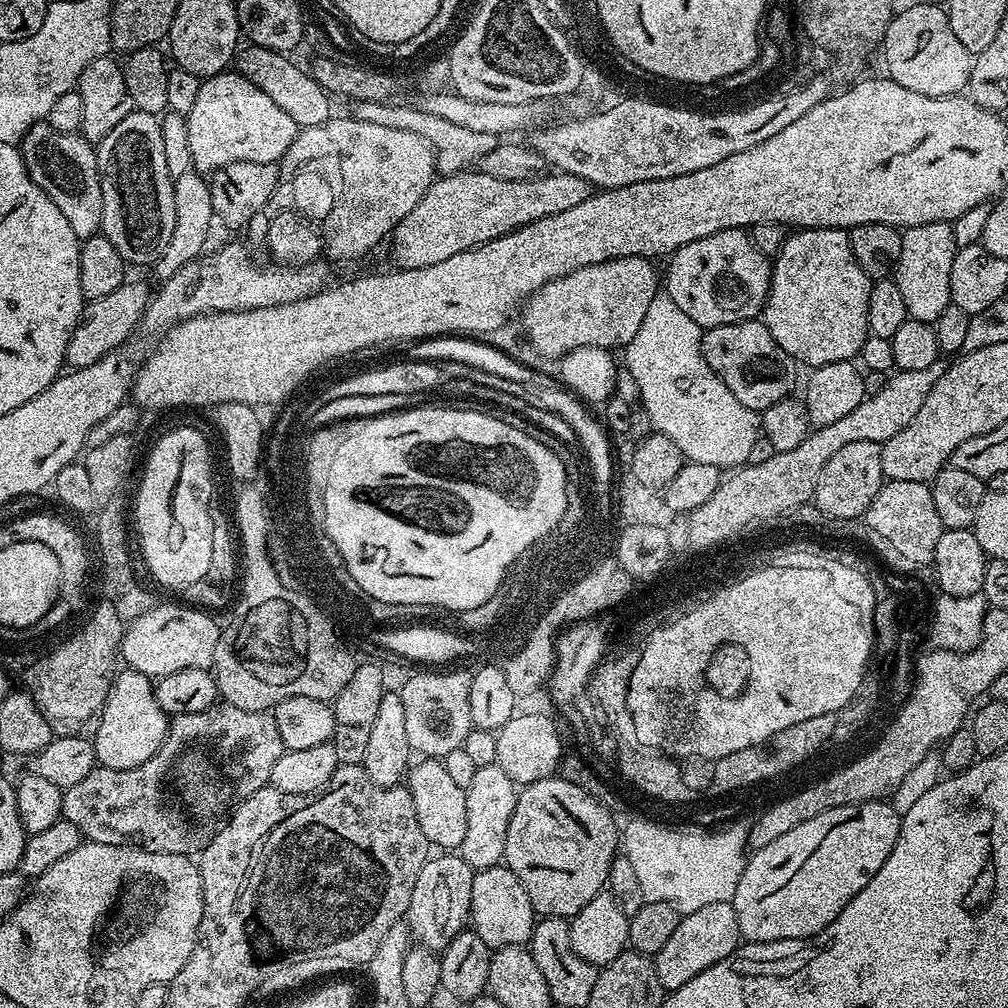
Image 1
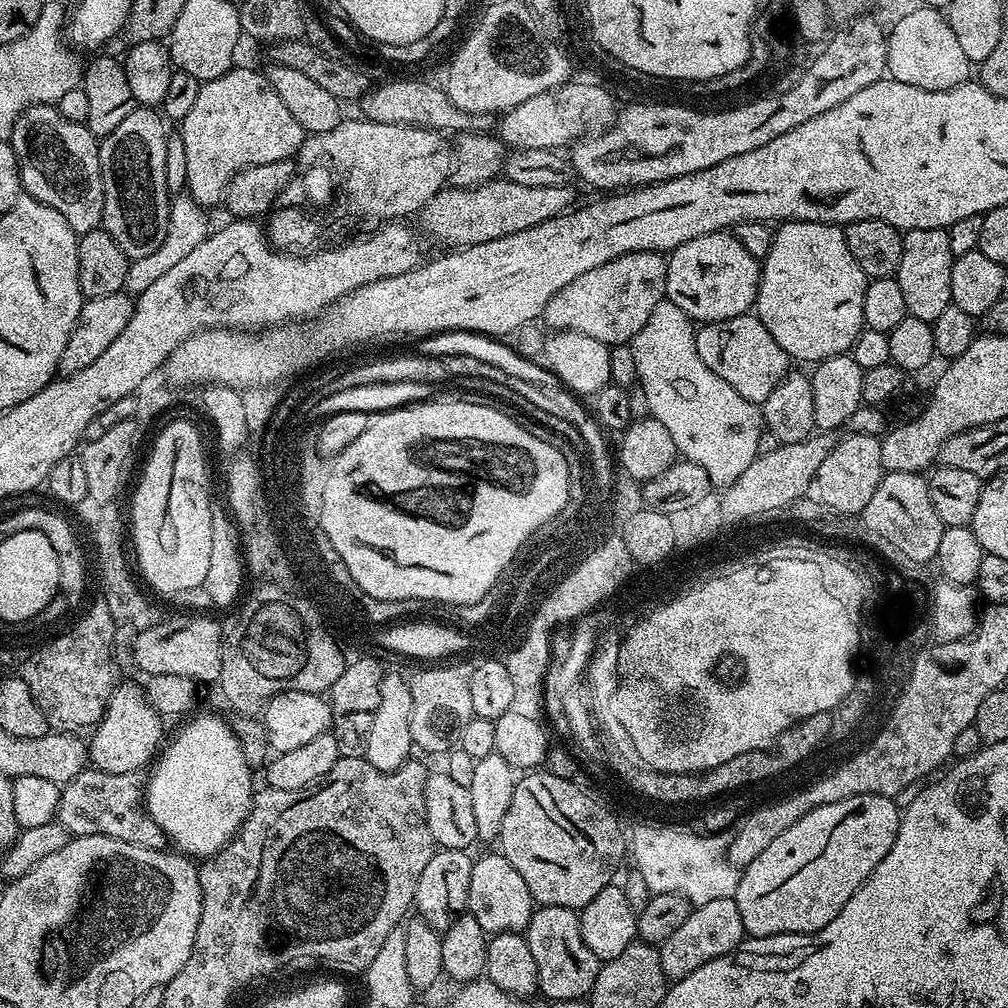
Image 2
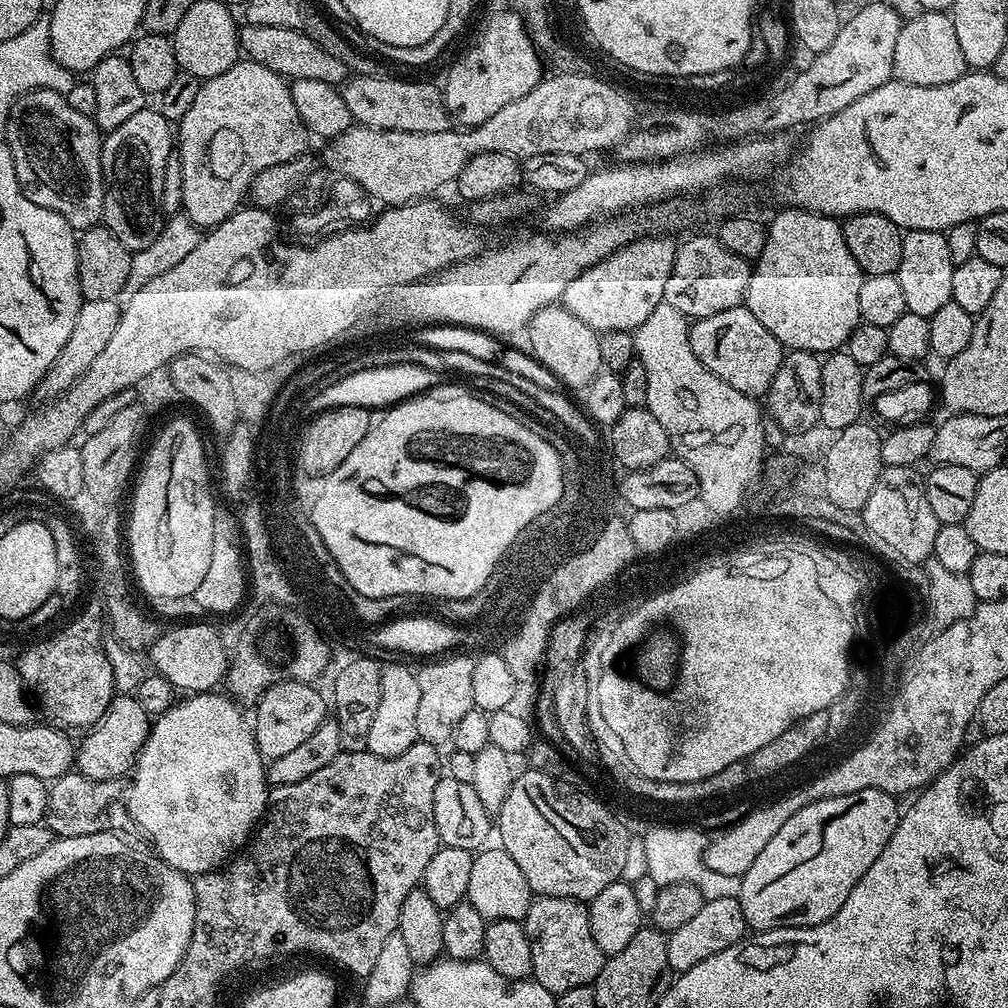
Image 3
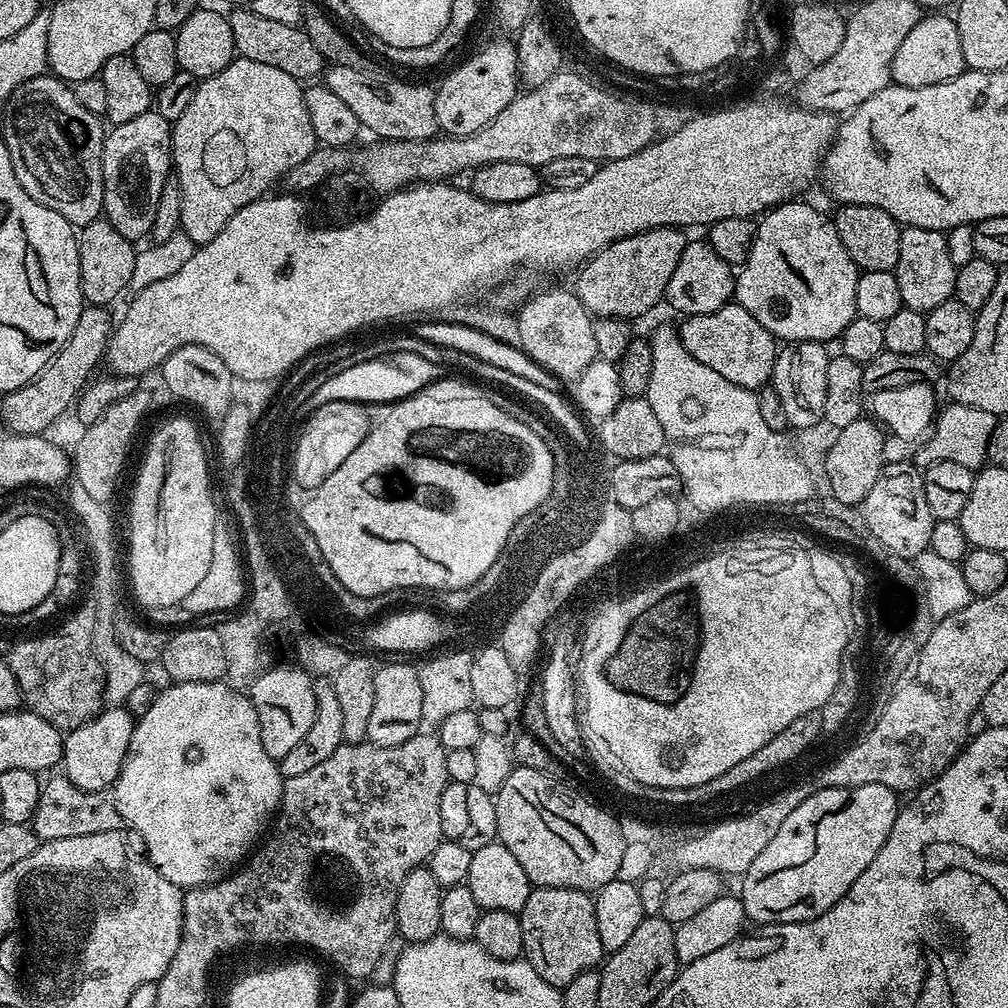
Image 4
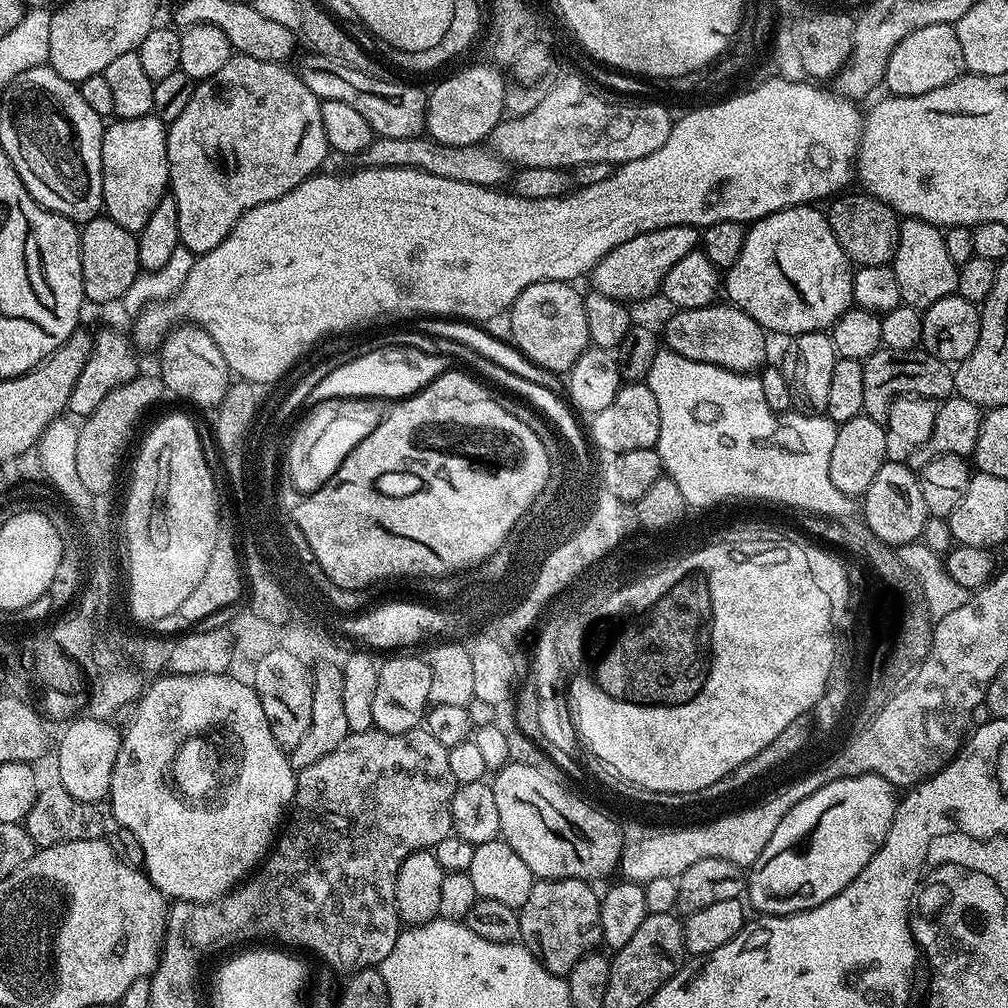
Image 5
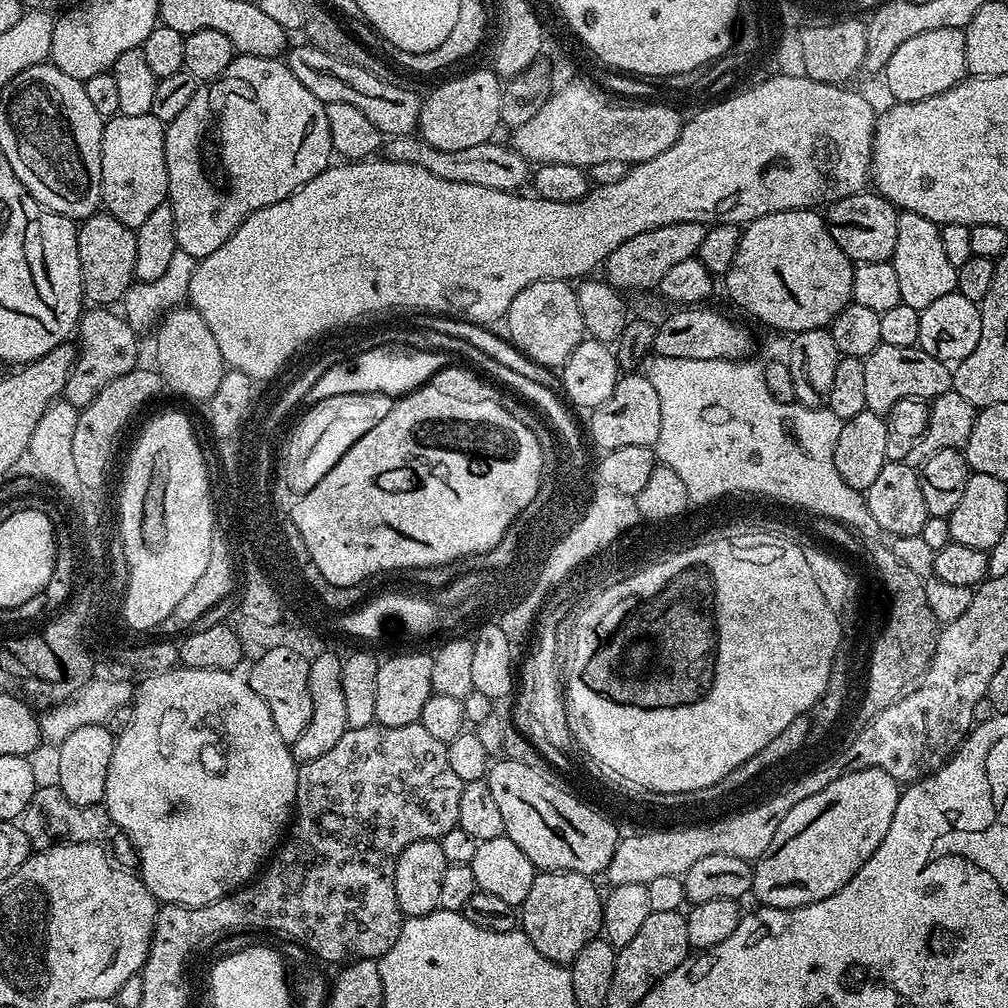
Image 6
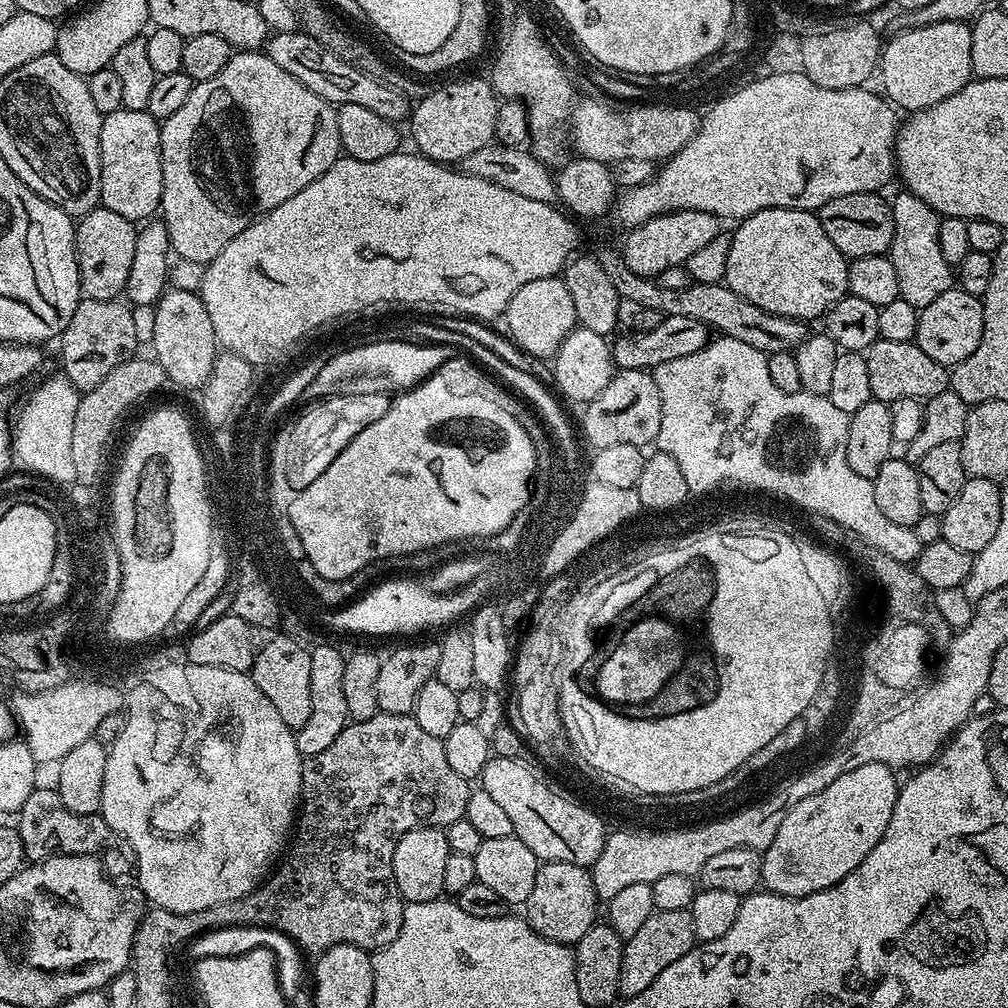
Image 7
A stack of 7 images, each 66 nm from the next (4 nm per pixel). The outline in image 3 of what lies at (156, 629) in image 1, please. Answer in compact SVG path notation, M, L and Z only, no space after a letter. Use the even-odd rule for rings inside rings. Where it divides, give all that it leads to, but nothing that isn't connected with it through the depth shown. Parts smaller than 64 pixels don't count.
M180 622L169 630L161 631L160 637L152 643L150 657L159 675L166 677L177 690L184 694L210 692L225 683L228 674L229 649L224 643L221 630L200 622Z

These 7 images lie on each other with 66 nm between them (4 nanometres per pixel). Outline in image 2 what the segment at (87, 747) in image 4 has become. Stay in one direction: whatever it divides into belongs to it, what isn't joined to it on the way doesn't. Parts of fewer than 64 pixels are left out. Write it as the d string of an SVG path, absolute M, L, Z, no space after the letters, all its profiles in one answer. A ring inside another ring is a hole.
M117 683L103 720L91 733L92 740L87 741L91 767L102 770L106 774L139 773L140 768L147 769L153 763L162 744L160 724L162 717L156 713L154 706L150 706L150 702L146 702L146 694L139 683Z

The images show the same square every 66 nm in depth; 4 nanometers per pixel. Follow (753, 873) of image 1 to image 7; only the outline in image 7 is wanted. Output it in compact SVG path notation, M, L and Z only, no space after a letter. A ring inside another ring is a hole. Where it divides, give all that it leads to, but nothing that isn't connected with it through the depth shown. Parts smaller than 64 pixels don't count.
M885 764L858 766L858 770L850 770L834 778L826 790L798 802L798 806L791 808L786 818L782 818L782 826L778 826L774 842L763 849L763 887L779 896L805 896L842 882L842 878L846 878L846 874L850 874L850 870L854 870L854 866L858 866L858 862L862 862L862 858L866 858L866 854L878 846L882 834L886 834L886 825L890 823L890 814L894 814L898 791L896 776L897 773Z

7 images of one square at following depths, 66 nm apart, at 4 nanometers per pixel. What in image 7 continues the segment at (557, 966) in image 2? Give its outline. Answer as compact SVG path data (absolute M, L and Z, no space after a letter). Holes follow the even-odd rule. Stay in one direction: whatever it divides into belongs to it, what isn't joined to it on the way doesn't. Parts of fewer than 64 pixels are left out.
M544 862L534 878L534 890L530 890L526 919L542 938L556 944L574 946L582 934L586 934L586 930L597 923L596 904L598 897L588 868L574 866L570 862Z

